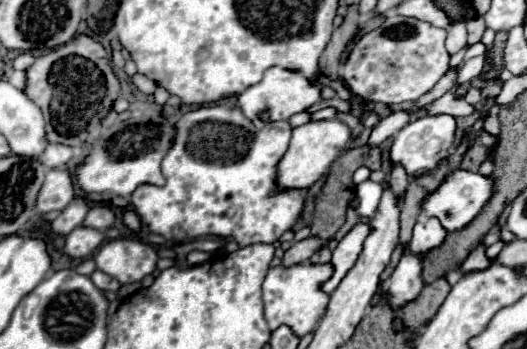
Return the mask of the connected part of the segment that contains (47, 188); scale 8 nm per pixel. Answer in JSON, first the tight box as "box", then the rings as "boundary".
{"box":[36,168,74,214],"boundary":[[[54,168],[46,172],[46,182],[38,194],[36,210],[46,214],[62,210],[74,200],[74,180],[68,168]]]}

